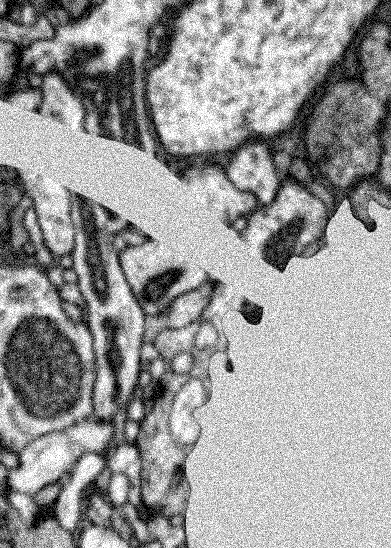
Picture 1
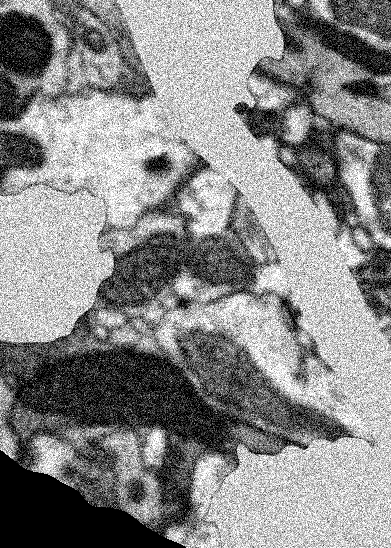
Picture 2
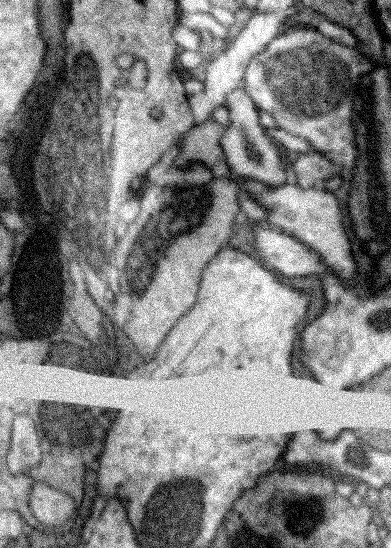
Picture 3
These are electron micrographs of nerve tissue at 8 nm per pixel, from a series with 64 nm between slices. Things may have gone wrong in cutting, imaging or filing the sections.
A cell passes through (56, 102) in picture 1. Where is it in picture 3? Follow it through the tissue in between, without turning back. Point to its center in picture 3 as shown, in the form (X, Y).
(310, 214)

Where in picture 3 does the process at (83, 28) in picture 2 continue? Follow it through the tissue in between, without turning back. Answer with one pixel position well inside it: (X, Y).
(347, 454)

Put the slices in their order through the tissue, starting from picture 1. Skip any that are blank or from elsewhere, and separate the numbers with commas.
1, 3, 2

